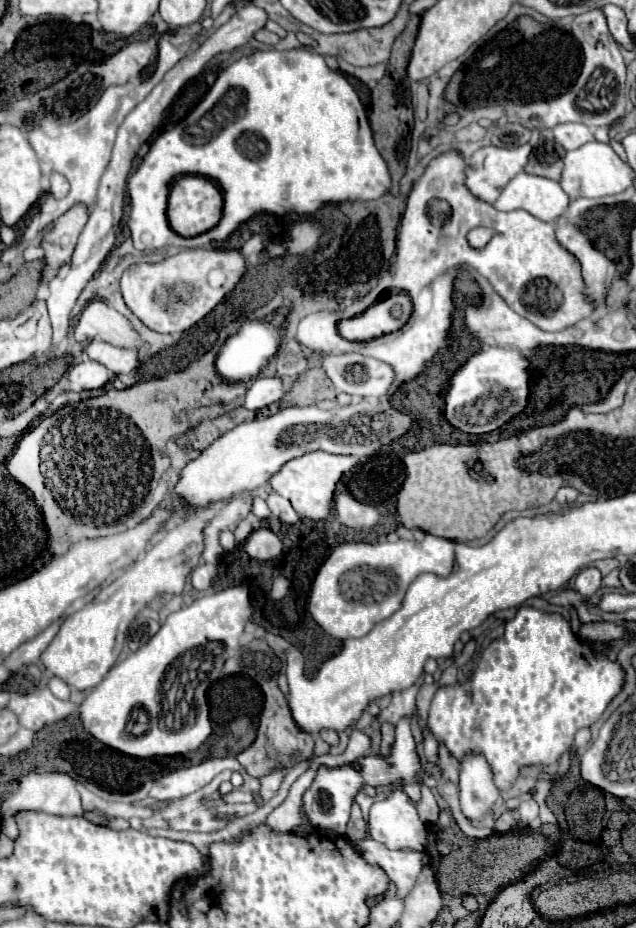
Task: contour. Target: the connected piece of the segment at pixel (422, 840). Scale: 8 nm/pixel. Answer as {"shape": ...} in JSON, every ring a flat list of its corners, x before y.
{"shape":[[392,789,386,799,378,801,370,809,370,835,372,839,380,841,388,849,414,849,414,851,424,851,426,845,426,827,420,825,416,803,402,791,402,789]]}

